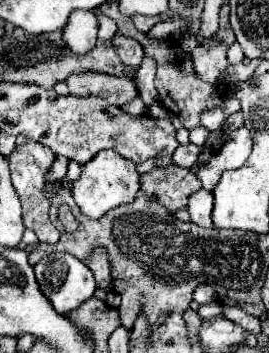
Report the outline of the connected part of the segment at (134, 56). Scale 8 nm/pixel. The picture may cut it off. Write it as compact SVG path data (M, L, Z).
M117 34L111 42L113 42L115 50L117 50L121 56L125 56L125 64L127 64L127 66L135 66L135 68L137 68L137 66L141 64L143 48L141 48L141 44L139 44L137 40Z

